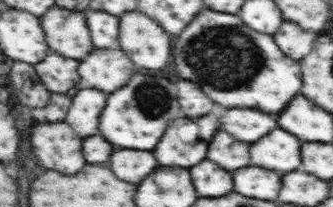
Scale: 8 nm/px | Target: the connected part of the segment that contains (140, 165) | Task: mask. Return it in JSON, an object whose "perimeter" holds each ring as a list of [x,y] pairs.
{"perimeter":[[[122,149],[112,157],[112,169],[124,181],[140,183],[158,167],[158,159],[152,151],[136,151],[136,149]]]}

